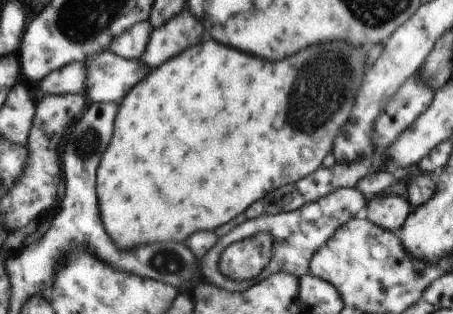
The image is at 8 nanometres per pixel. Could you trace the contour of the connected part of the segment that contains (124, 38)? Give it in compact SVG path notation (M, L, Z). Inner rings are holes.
M142 21L131 26L122 34L115 36L108 50L127 59L140 59L147 48L154 27L149 21Z

